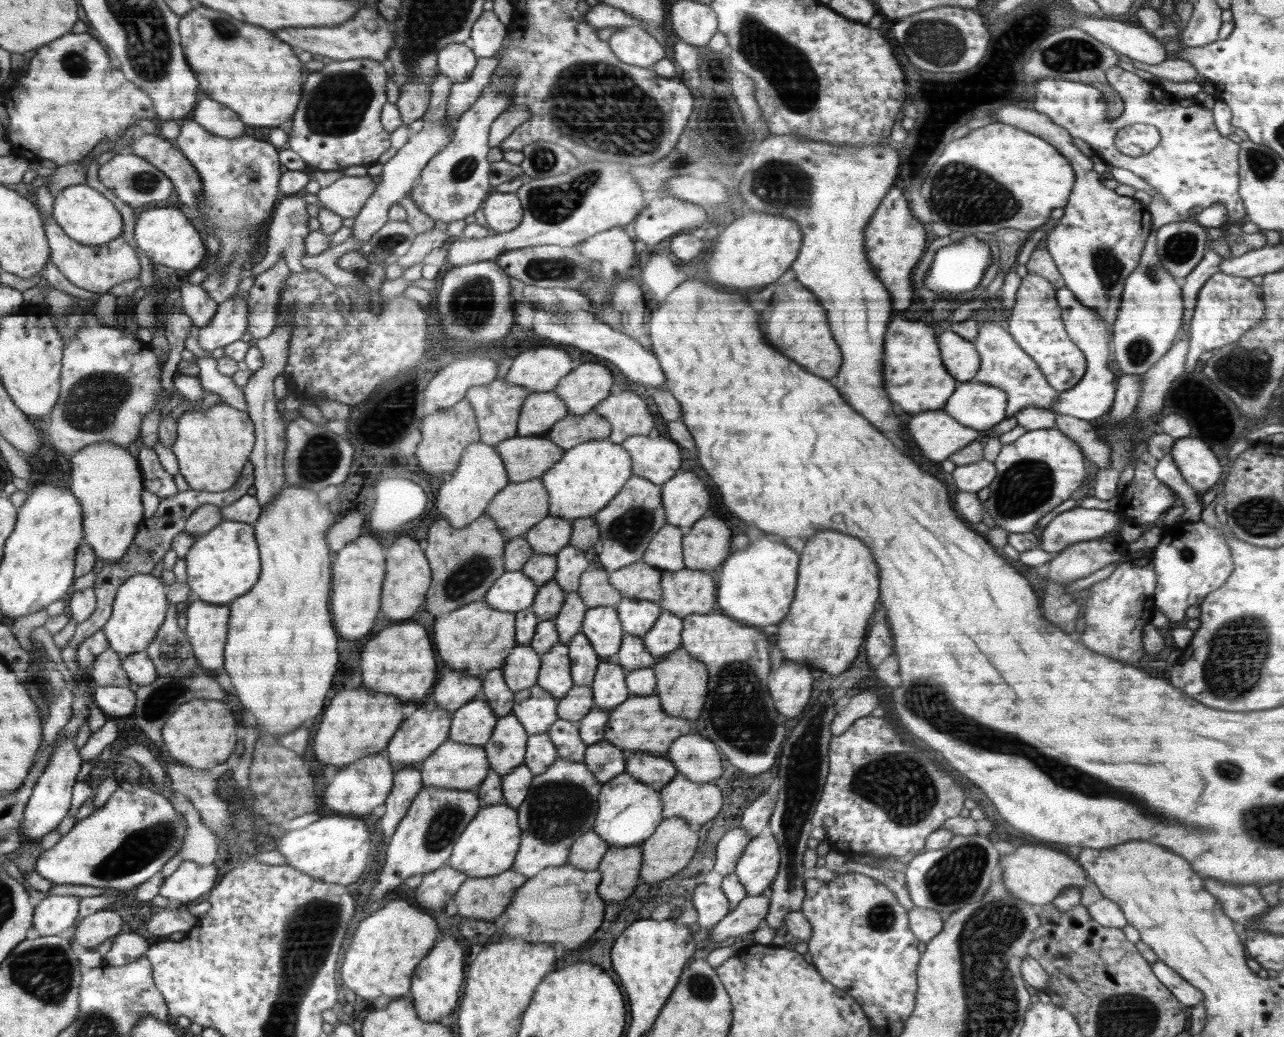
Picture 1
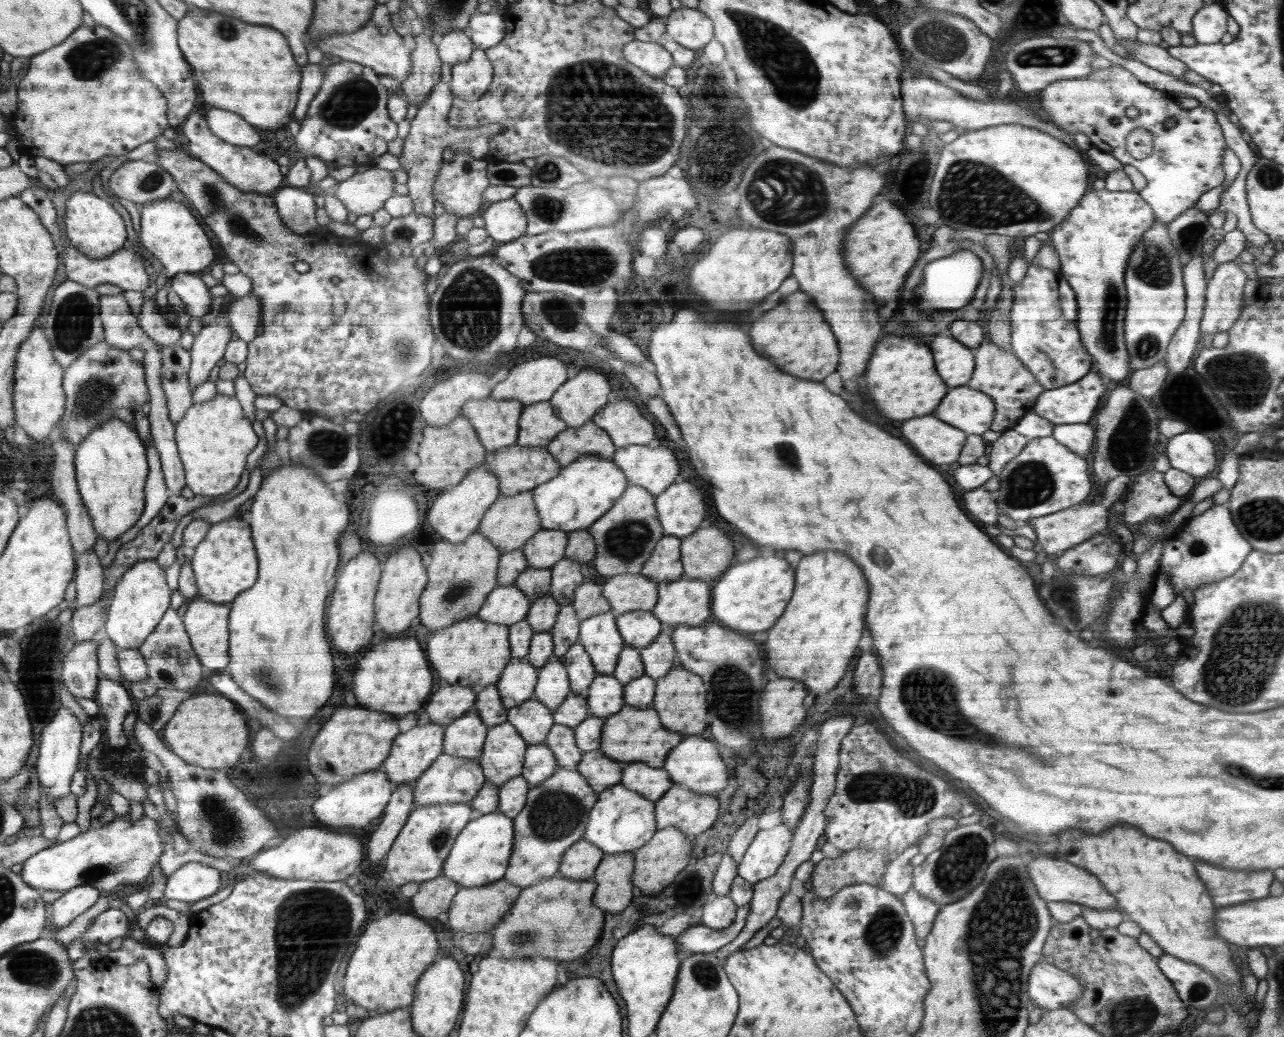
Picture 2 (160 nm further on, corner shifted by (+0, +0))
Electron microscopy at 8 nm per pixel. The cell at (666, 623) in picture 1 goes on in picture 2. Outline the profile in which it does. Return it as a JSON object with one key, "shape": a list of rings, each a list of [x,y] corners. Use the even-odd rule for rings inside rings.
{"shape":[[[662,623],[660,634],[648,646],[640,649],[645,674],[654,679],[662,678],[676,664],[671,634],[674,627]]]}

